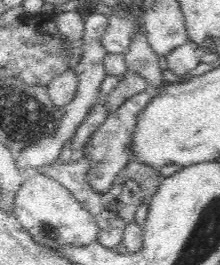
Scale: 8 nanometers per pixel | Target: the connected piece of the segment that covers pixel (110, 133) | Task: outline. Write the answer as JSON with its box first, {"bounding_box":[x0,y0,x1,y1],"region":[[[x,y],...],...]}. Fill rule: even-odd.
{"bounding_box":[81,92,153,192],"region":[[[150,92],[136,94],[136,96],[128,98],[118,110],[109,112],[104,124],[101,124],[98,130],[94,131],[94,134],[84,145],[81,156],[85,156],[89,164],[91,164],[87,180],[89,180],[91,187],[95,188],[96,192],[108,192],[110,186],[114,184],[116,176],[124,171],[132,154],[132,137],[135,132],[137,118],[152,99],[153,96]]]}

